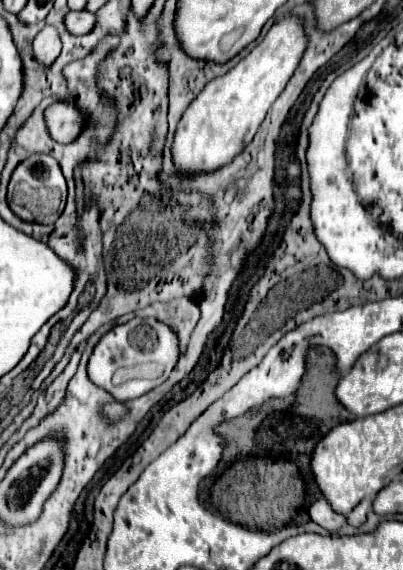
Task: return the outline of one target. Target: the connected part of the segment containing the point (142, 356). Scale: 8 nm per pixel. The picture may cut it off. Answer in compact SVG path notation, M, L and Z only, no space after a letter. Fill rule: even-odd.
M136 317L120 327L114 327L110 329L102 339L100 343L94 347L92 351L92 357L90 357L90 363L88 363L88 377L94 381L94 385L106 389L108 393L112 393L116 397L116 401L120 403L126 403L126 401L132 401L136 397L142 397L146 395L148 391L152 391L154 387L162 385L168 375L172 373L172 369L176 367L180 359L180 339L178 339L178 333L174 329L170 329L166 323L154 319L154 317ZM144 363L158 363L164 367L162 375L156 377L156 379L130 379L130 381L122 381L122 383L116 383L114 381L114 371L118 367L136 367L136 365L144 365Z

